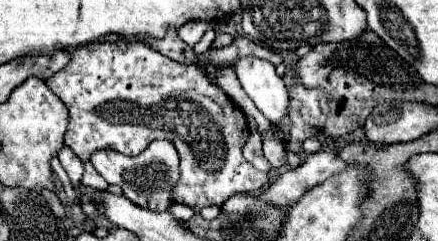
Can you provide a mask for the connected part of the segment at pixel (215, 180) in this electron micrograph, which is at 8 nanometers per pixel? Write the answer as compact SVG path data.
M117 40L113 44L93 42L79 46L73 50L73 60L45 84L69 110L65 144L83 162L97 150L115 150L125 156L137 156L157 138L173 142L181 158L181 180L173 188L173 198L175 202L191 206L195 212L213 204L221 206L235 194L257 192L269 182L267 174L251 166L241 154L241 148L249 138L249 126L239 106L235 106L221 88L213 86L197 66L173 62L143 40Z

